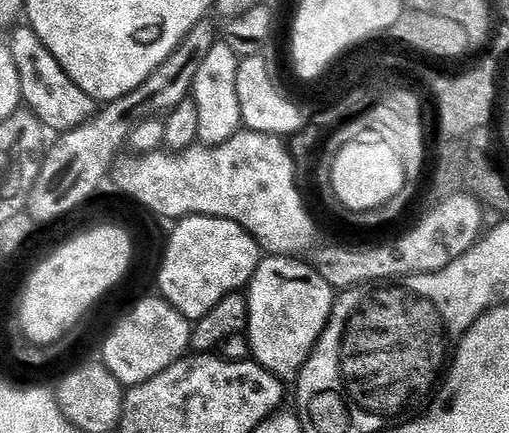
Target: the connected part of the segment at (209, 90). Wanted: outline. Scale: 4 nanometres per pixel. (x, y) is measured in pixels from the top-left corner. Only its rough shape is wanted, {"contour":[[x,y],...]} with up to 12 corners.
{"contour":[[214,42],[195,73],[198,140],[219,147],[242,130],[241,59]]}

